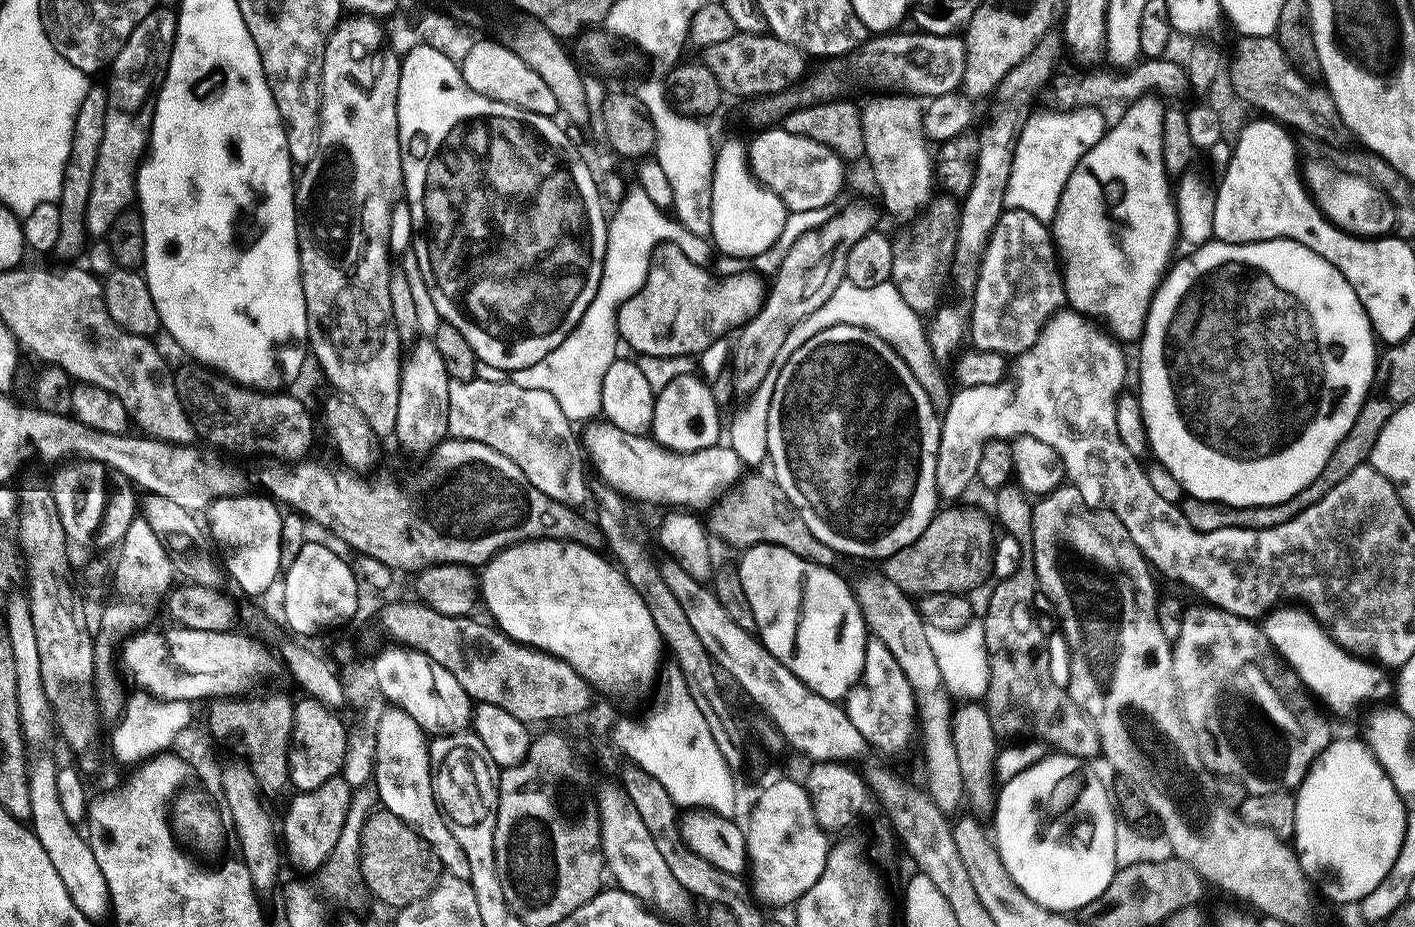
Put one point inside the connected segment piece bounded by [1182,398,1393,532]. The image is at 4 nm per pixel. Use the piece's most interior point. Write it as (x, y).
(1356, 449)

